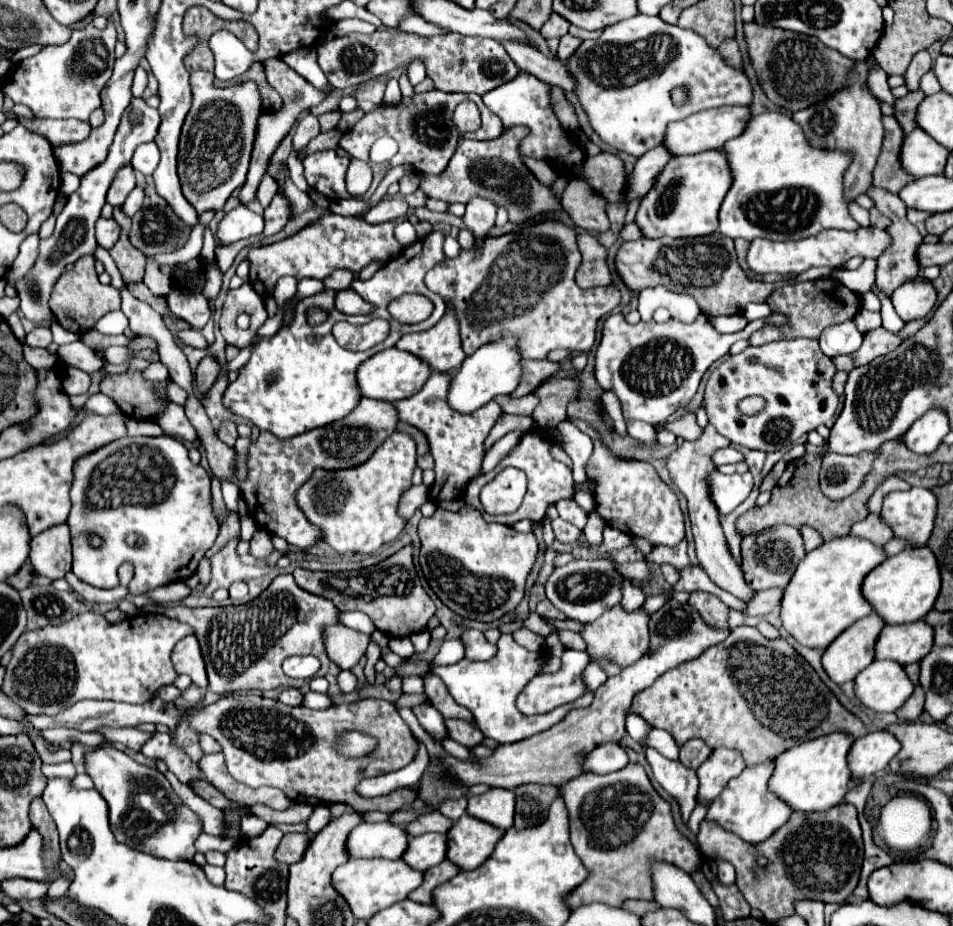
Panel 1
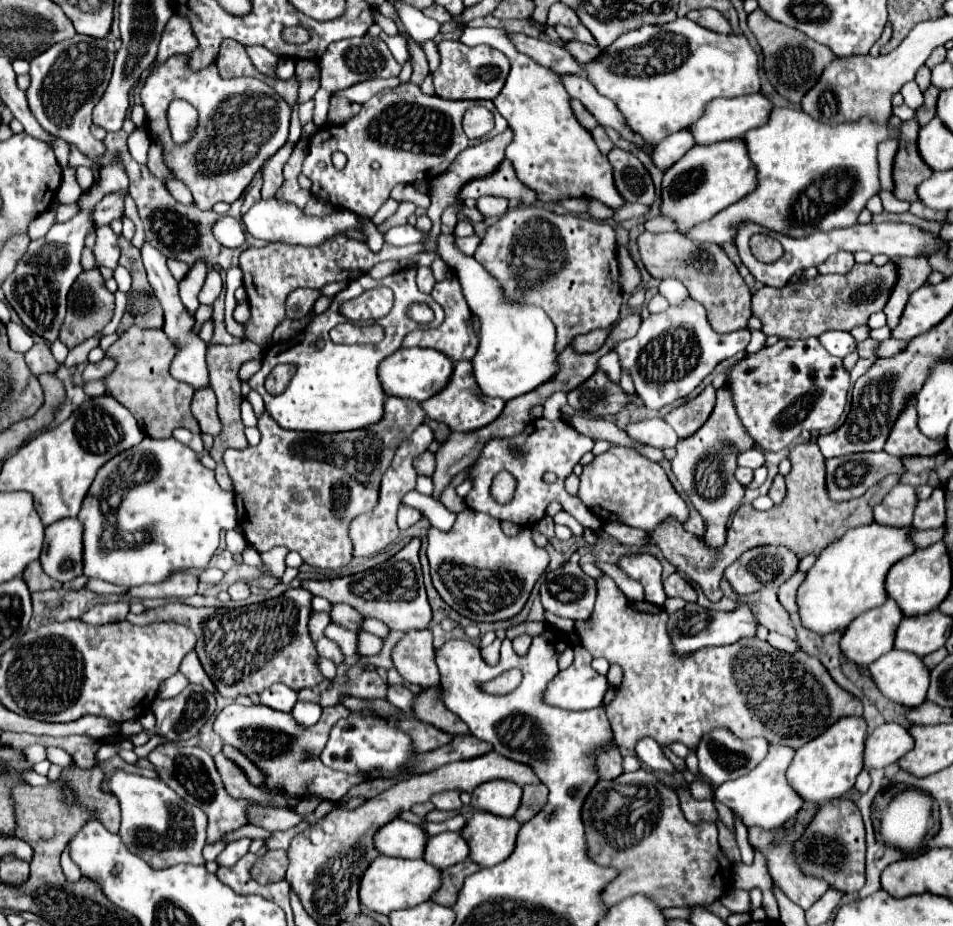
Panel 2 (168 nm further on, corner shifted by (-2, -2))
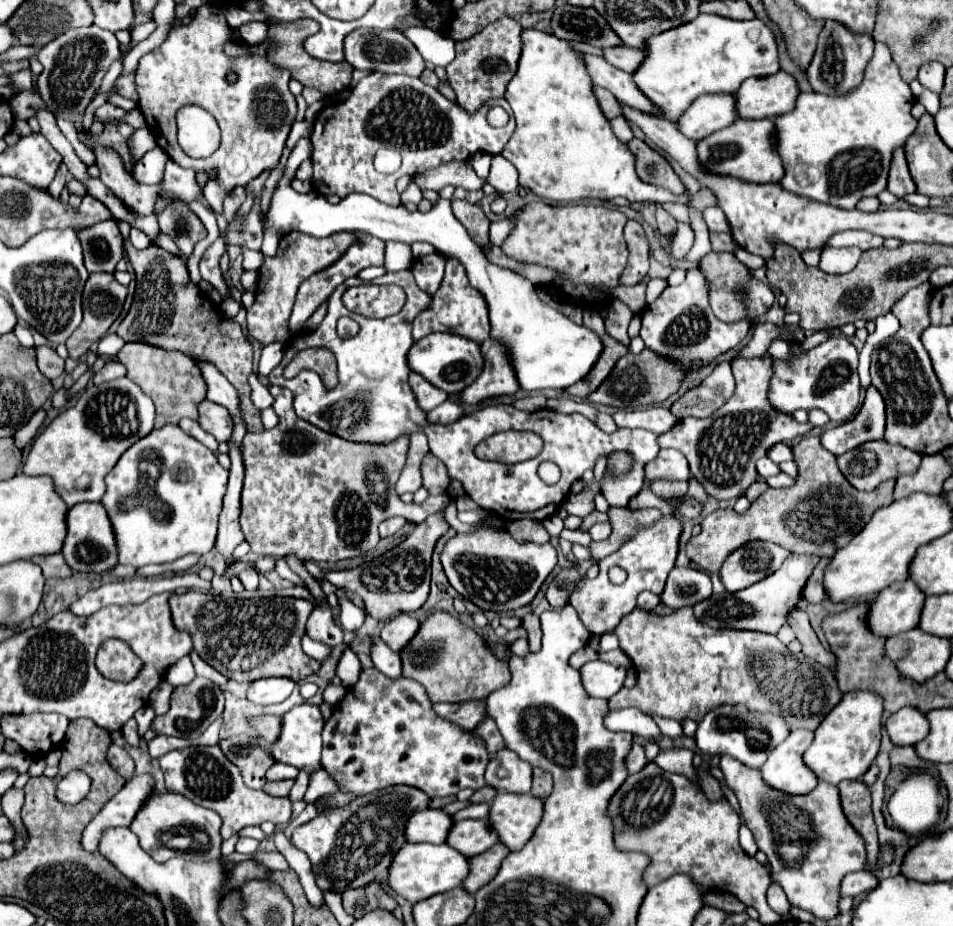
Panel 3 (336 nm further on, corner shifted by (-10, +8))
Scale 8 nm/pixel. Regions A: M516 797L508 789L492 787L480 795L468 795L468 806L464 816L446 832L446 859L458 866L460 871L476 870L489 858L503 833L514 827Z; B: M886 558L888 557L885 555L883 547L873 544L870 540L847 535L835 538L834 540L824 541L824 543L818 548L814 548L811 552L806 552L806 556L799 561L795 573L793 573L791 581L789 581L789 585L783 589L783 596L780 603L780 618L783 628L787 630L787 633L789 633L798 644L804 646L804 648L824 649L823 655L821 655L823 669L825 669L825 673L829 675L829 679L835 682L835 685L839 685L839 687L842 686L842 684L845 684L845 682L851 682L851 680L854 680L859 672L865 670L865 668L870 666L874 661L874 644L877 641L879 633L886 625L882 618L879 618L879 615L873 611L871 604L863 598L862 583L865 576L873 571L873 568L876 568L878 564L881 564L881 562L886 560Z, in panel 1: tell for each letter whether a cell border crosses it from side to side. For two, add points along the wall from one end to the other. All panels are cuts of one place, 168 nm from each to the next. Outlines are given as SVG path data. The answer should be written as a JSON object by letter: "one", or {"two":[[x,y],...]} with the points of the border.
{"A":{"two":[[466,813],[486,823],[505,831]]},"B":{"two":[[873,611],[851,624],[824,649]]}}

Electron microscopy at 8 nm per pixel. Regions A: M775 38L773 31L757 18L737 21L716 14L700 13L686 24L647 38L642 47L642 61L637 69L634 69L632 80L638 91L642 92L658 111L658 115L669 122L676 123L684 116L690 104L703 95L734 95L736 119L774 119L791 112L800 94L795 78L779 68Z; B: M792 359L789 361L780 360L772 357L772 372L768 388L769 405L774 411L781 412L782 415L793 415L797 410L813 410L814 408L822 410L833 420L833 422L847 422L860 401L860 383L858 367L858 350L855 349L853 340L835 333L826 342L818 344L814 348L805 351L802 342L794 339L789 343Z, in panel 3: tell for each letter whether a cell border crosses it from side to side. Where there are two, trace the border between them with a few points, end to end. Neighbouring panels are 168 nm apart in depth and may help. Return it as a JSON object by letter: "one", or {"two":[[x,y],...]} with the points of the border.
{"A":{"two":[[779,68],[770,75],[748,77],[733,94]]},"B":"one"}

